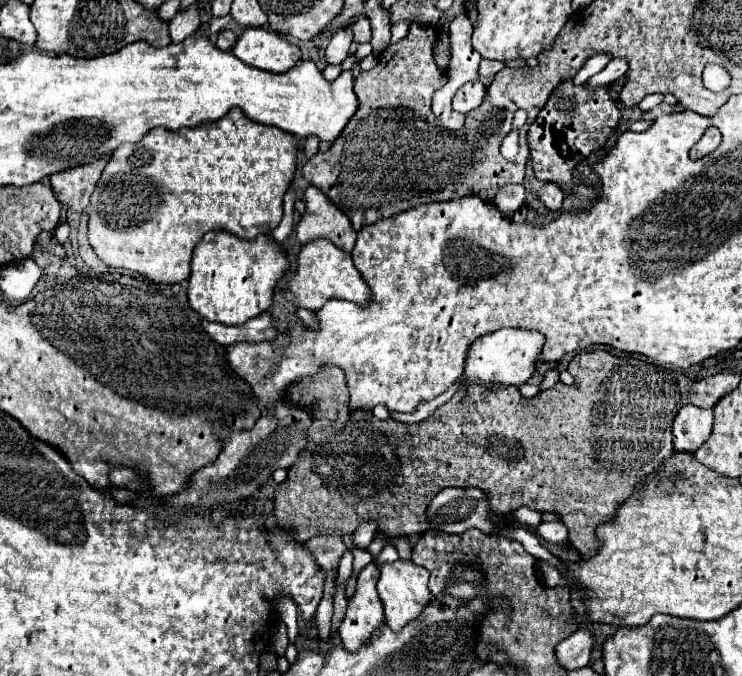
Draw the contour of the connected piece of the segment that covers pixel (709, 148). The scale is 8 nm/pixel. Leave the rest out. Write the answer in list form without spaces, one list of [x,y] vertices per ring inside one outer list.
[[[703,136],[703,138],[695,144],[695,148],[691,150],[691,158],[699,160],[699,158],[715,152],[717,146],[719,146],[719,142],[721,142],[721,136]]]

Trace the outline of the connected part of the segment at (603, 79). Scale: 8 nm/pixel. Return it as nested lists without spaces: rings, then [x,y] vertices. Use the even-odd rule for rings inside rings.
[[[613,58],[601,72],[588,79],[587,88],[608,85],[625,75],[628,69],[629,64],[626,59]]]

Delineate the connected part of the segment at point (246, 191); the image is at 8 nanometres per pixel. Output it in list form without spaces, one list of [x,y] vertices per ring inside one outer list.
[[[231,108],[227,116],[215,120],[213,124],[205,122],[205,124],[199,124],[195,128],[181,128],[177,132],[171,132],[165,128],[153,128],[139,142],[121,144],[121,148],[117,148],[111,154],[111,160],[109,160],[107,168],[103,170],[103,176],[97,182],[97,188],[91,196],[89,242],[95,250],[95,254],[109,266],[119,266],[119,268],[139,272],[141,276],[145,276],[147,280],[157,282],[157,284],[181,284],[181,282],[189,280],[189,274],[191,274],[189,264],[191,264],[193,248],[207,232],[225,230],[225,232],[235,234],[237,238],[255,238],[259,234],[271,234],[279,226],[281,216],[283,216],[283,194],[291,186],[293,176],[295,176],[295,168],[297,168],[297,148],[299,148],[299,142],[295,136],[289,136],[287,132],[283,132],[275,126],[265,126],[265,124],[249,120],[239,108]]]

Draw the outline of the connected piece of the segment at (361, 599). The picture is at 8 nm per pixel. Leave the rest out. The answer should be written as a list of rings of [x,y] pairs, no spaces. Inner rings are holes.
[[[371,562],[357,578],[357,594],[349,600],[347,614],[339,628],[343,648],[357,652],[371,640],[371,634],[385,622],[383,604],[377,594],[379,568]]]

